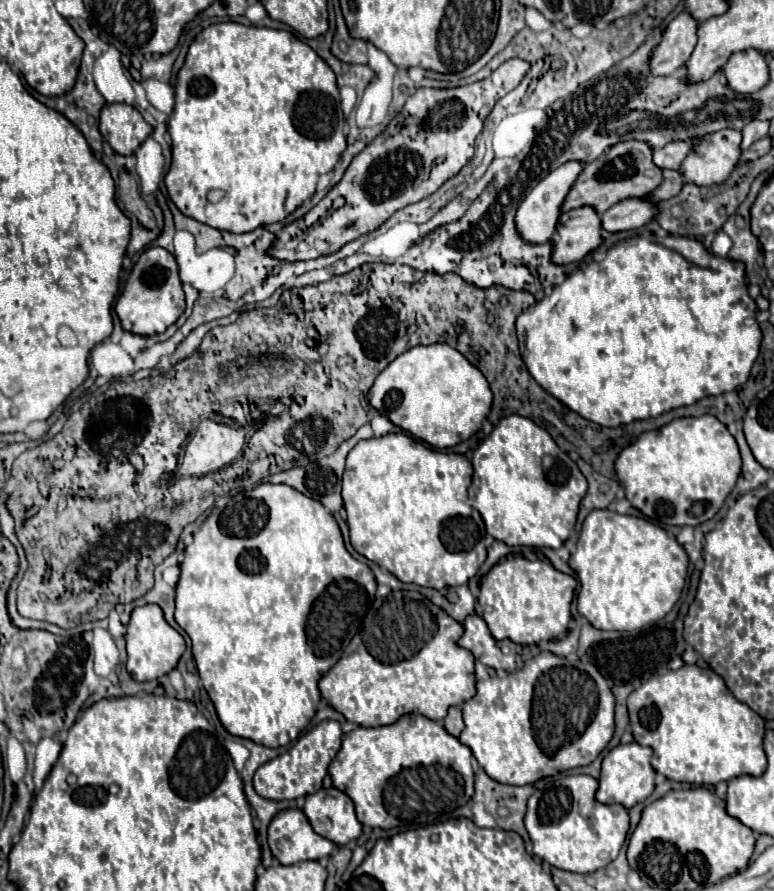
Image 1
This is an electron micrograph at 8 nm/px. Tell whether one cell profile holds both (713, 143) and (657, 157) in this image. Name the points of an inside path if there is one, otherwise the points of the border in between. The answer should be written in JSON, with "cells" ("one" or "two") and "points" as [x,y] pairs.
{"cells":"two","points":[[679,171],[680,164],[682,164],[684,158],[686,158],[686,156],[688,155],[688,152],[691,152],[692,144]]}

